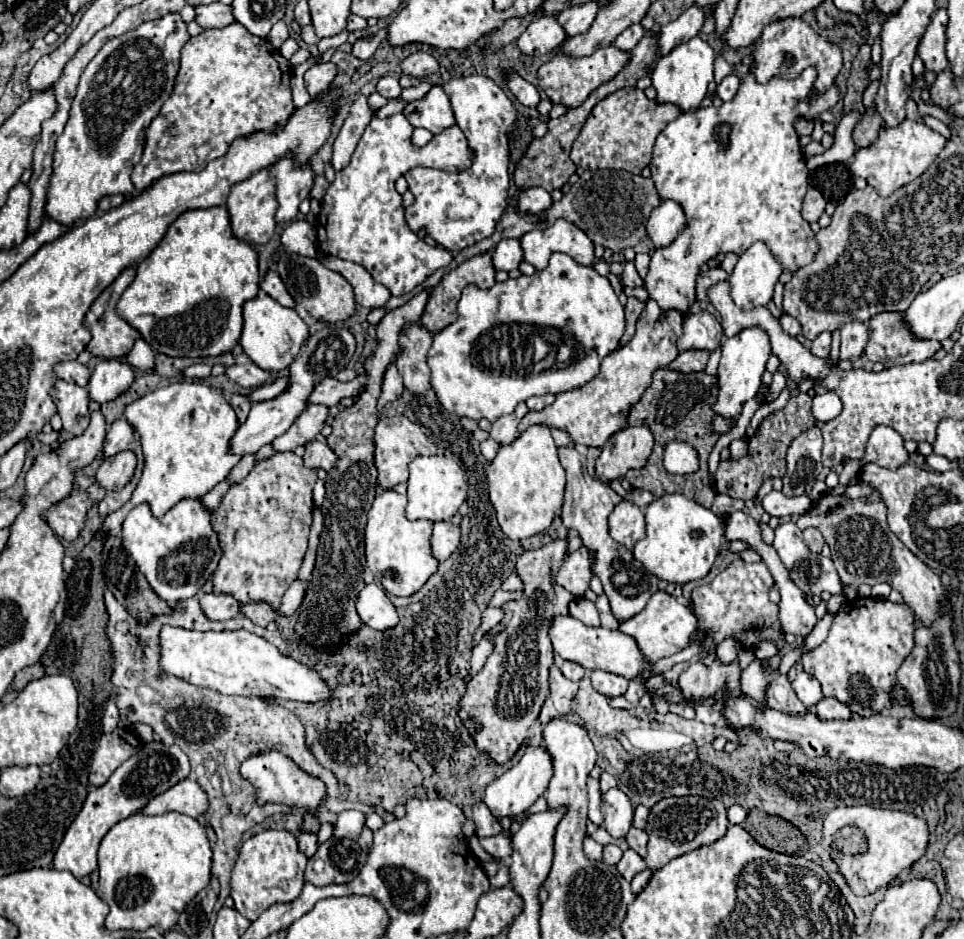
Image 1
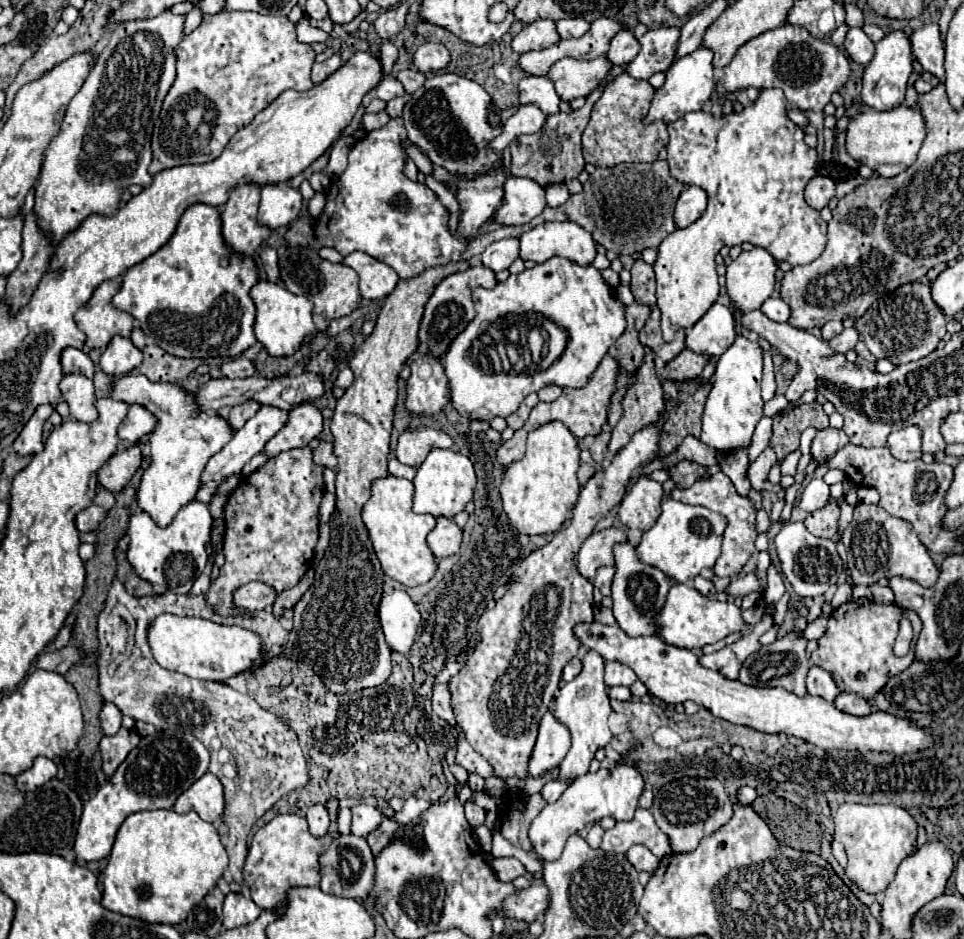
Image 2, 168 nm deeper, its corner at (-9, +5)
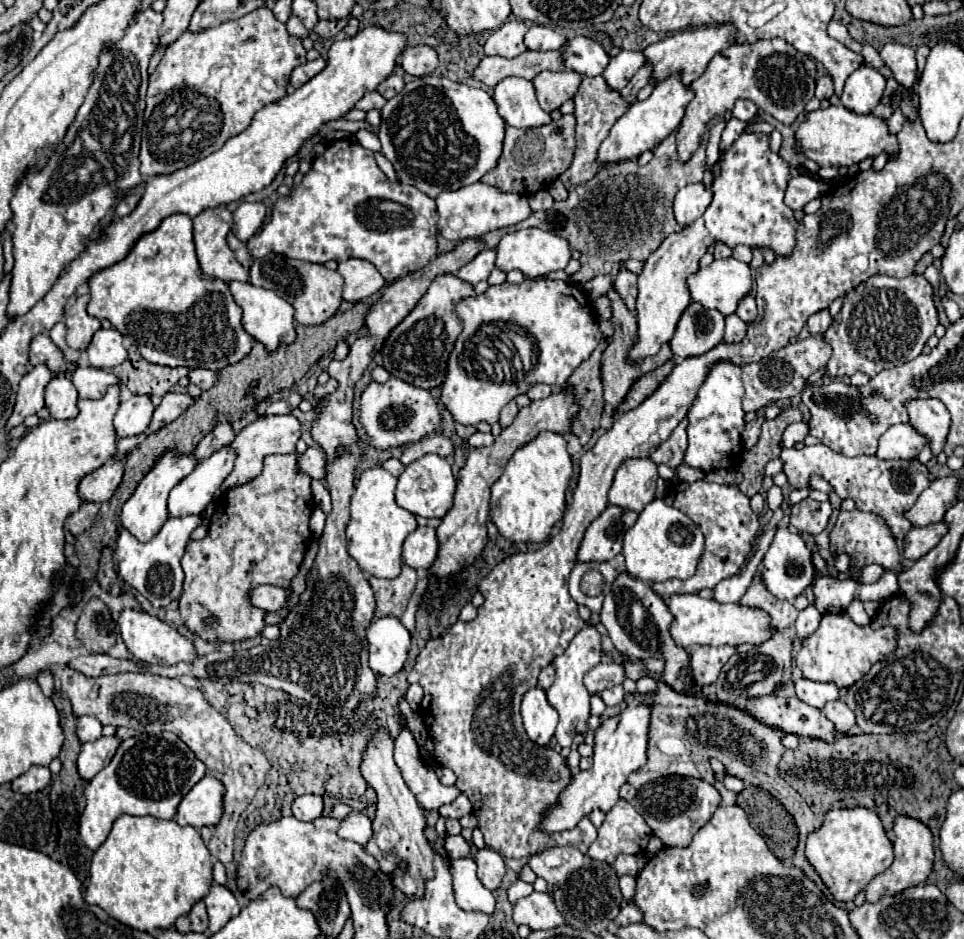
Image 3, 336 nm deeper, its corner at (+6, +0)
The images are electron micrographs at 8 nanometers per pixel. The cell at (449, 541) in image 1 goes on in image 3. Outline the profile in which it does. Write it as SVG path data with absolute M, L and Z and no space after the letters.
M418 527L404 541L402 559L412 569L428 569L438 555L438 539L434 527Z

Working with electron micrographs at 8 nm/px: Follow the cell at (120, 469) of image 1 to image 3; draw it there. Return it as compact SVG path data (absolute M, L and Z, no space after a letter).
M110 459L108 463L104 463L100 469L88 473L80 485L78 485L78 493L84 501L92 501L92 503L104 503L108 501L114 491L118 489L120 481L124 475L124 465L122 461Z

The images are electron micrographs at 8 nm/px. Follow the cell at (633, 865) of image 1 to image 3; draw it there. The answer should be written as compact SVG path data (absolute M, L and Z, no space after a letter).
M638 853L638 855L618 855L612 867L618 873L618 877L622 877L622 875L636 877L642 871L642 867L646 865L646 861L648 861L648 857L644 853Z

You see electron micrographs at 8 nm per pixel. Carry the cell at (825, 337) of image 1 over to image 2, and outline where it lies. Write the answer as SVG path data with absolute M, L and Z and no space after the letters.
M829 320L823 324L821 332L823 332L823 340L831 340L835 334L839 334L843 330L843 324L839 320Z

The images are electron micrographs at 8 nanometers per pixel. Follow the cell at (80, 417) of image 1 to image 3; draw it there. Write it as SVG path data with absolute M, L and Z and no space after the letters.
M52 377L46 387L46 407L54 419L74 419L78 415L78 391L70 377Z

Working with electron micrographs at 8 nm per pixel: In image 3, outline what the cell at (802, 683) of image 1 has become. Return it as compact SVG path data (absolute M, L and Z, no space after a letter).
M800 677L794 683L794 689L796 689L796 697L800 701L804 701L816 709L822 709L828 701L838 699L838 687L834 683L816 683L816 681Z

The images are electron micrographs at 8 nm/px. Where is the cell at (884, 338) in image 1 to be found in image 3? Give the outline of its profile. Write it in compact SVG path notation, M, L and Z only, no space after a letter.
M874 275L844 297L842 311L824 333L824 341L834 347L826 375L854 375L862 371L874 377L884 369L904 365L922 353L936 325L938 315L932 301L932 287L922 275L904 279Z

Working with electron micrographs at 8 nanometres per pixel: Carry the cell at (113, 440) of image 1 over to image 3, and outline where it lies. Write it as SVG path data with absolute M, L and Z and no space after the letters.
M132 395L130 399L122 401L118 413L114 417L114 429L118 437L132 437L140 435L152 419L152 403L146 395Z

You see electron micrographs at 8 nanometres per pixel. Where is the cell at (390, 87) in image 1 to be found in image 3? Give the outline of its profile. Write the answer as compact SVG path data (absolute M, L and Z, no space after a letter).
M372 91L372 93L366 93L358 103L356 103L356 109L362 109L362 111L370 111L370 109L382 109L386 103L386 99L378 93L378 91Z

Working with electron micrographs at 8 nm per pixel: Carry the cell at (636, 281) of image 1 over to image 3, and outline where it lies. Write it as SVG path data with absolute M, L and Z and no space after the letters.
M622 269L616 279L614 279L614 289L618 291L618 295L622 297L622 301L626 303L626 307L630 311L634 311L636 307L636 295L638 295L638 277L634 273L630 273L628 269Z

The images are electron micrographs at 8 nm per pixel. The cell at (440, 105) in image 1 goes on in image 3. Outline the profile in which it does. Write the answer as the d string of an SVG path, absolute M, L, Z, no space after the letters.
M418 77L382 107L382 153L394 165L406 185L414 185L428 197L438 191L454 191L472 185L496 167L502 153L506 123L496 111L494 99L480 87L454 83L446 77Z

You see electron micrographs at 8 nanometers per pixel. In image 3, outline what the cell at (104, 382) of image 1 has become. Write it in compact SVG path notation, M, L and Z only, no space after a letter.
M98 329L86 353L88 363L96 369L112 369L128 359L128 351L122 345L122 335L116 329Z

